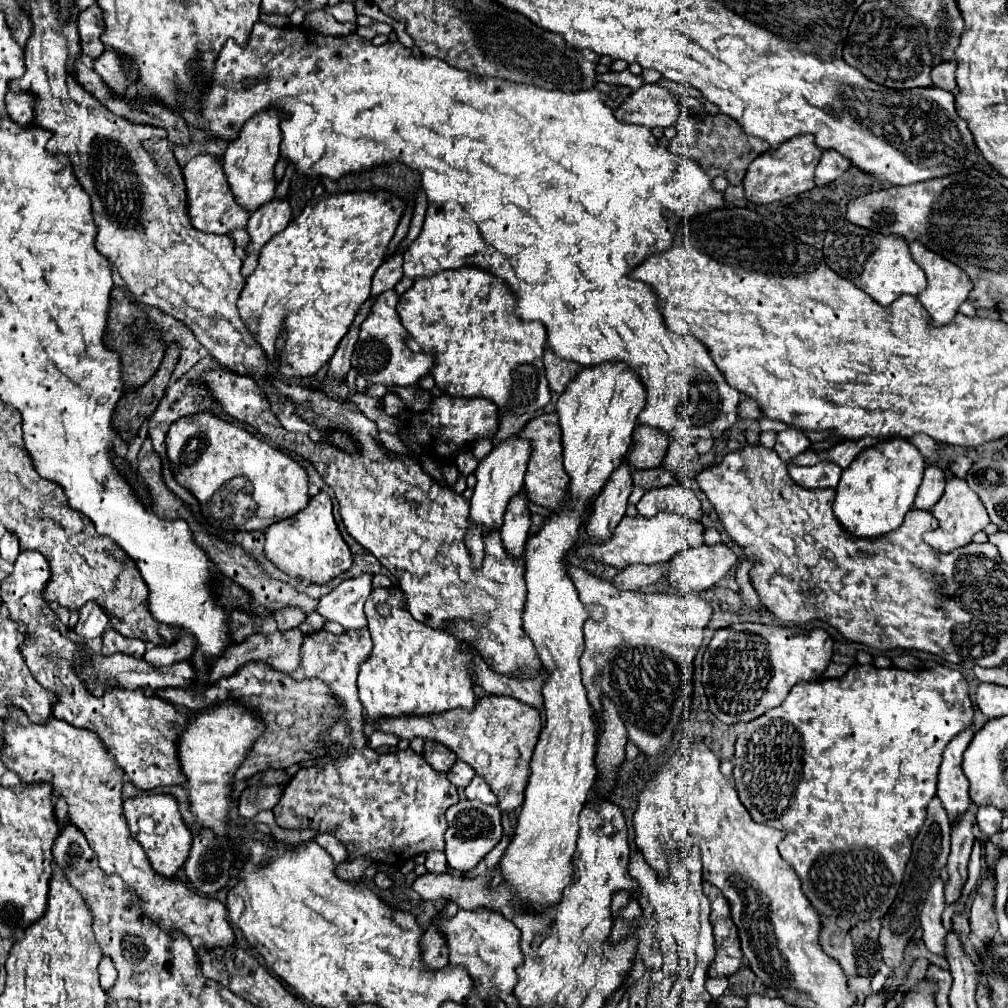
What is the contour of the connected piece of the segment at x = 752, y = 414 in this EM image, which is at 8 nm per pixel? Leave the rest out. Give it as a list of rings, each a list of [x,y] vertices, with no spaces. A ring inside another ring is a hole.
[[[746,398],[746,400],[742,400],[740,406],[738,406],[738,416],[740,416],[740,418],[750,418],[750,420],[754,420],[754,418],[760,418],[762,414],[758,412],[758,404],[754,404],[754,400]]]

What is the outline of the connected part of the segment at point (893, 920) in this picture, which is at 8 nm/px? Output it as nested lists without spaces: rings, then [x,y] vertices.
[[[934,796],[926,810],[926,822],[912,842],[912,856],[906,864],[906,874],[900,884],[898,896],[896,896],[894,904],[890,906],[890,910],[886,912],[886,916],[882,918],[880,948],[882,948],[882,956],[884,956],[884,962],[890,968],[890,972],[896,972],[898,966],[902,964],[904,950],[906,950],[912,934],[920,926],[920,914],[922,914],[928,890],[940,878],[940,870],[946,868],[948,856],[950,856],[950,818],[942,806],[942,800],[938,796]]]

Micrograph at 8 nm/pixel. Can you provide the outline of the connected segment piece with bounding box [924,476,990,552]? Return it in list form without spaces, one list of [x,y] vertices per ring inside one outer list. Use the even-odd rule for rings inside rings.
[[[952,476],[948,478],[946,482],[946,490],[942,494],[942,498],[934,504],[932,508],[932,514],[934,518],[938,520],[938,528],[936,530],[930,530],[924,534],[924,540],[926,544],[934,546],[936,550],[942,550],[942,552],[950,552],[954,548],[960,548],[960,546],[966,546],[972,542],[972,536],[980,530],[984,530],[986,524],[990,524],[990,518],[986,516],[986,510],[984,510],[984,504],[982,500],[978,498],[978,494],[974,494],[968,484],[958,478],[958,476]]]

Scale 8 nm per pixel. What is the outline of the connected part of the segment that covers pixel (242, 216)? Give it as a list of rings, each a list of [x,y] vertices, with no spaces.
[[[198,154],[182,168],[182,172],[186,180],[186,192],[188,192],[188,212],[196,228],[200,228],[202,232],[212,232],[212,234],[228,234],[234,228],[246,226],[250,212],[236,202],[226,178],[222,160],[218,156]]]

